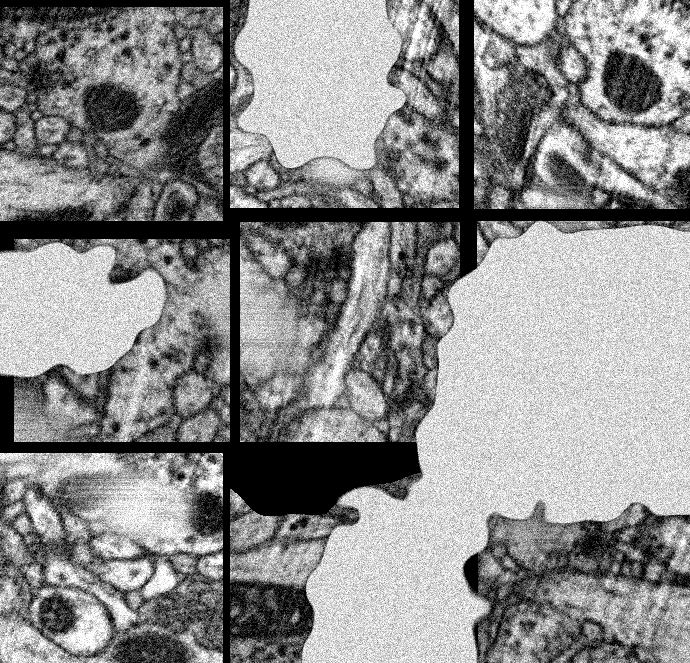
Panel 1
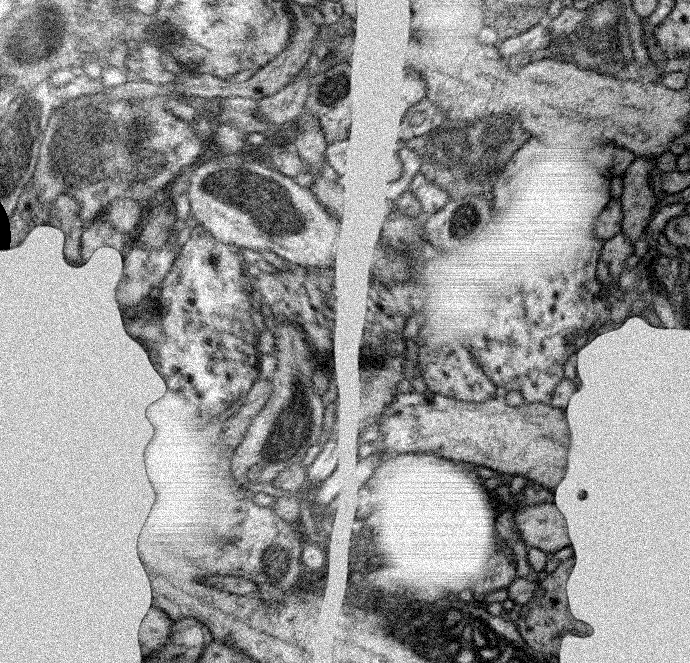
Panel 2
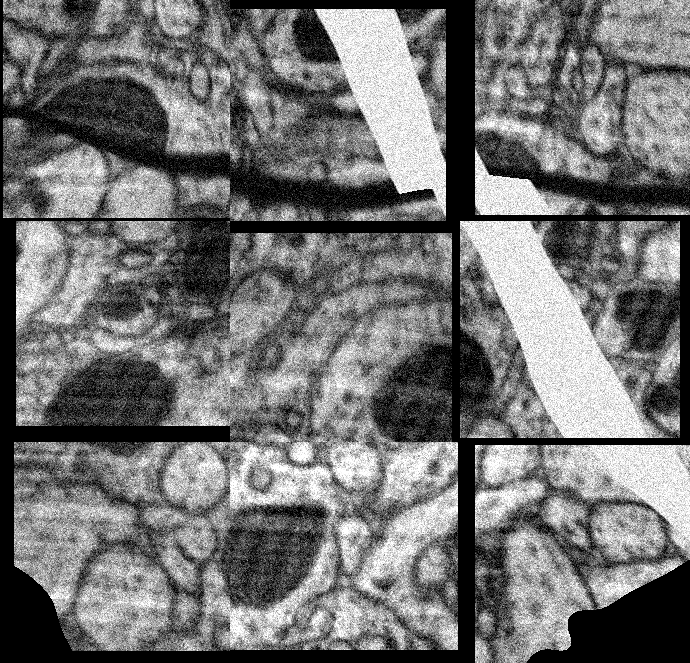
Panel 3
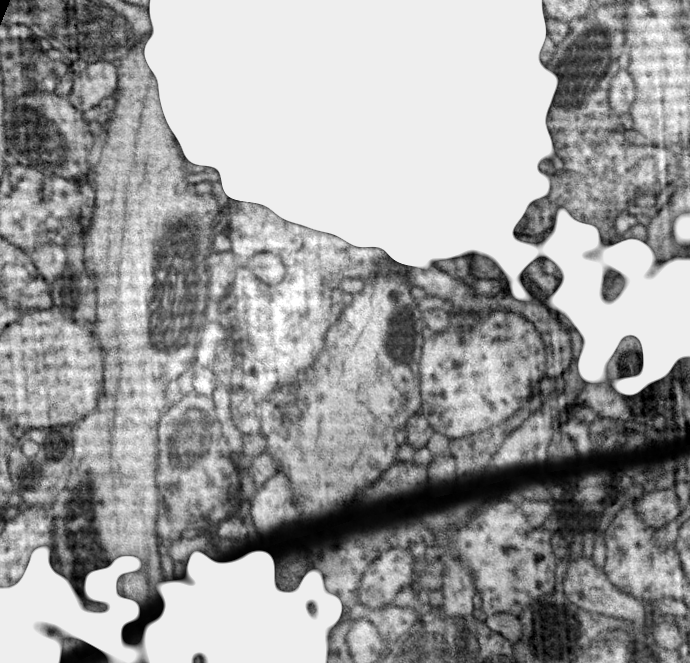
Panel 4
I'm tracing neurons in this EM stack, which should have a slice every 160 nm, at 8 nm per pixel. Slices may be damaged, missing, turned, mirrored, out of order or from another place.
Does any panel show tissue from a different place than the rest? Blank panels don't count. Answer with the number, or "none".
3

